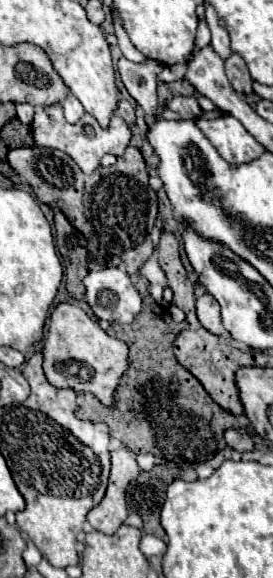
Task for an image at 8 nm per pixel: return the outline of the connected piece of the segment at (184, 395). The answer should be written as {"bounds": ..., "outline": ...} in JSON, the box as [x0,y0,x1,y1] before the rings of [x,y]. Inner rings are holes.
{"bounds":[75,276,249,464],"outline":[[[143,276],[135,282],[135,288],[143,296],[143,310],[139,316],[131,324],[111,324],[107,330],[129,346],[129,366],[115,390],[113,406],[107,408],[95,396],[83,394],[75,414],[79,420],[105,422],[111,436],[121,440],[123,446],[135,454],[151,452],[153,456],[175,464],[203,462],[225,448],[223,432],[227,428],[243,430],[249,420],[225,412],[211,400],[201,382],[175,362],[173,340],[187,324],[173,322],[169,312],[149,296],[147,284],[147,278]]]}

